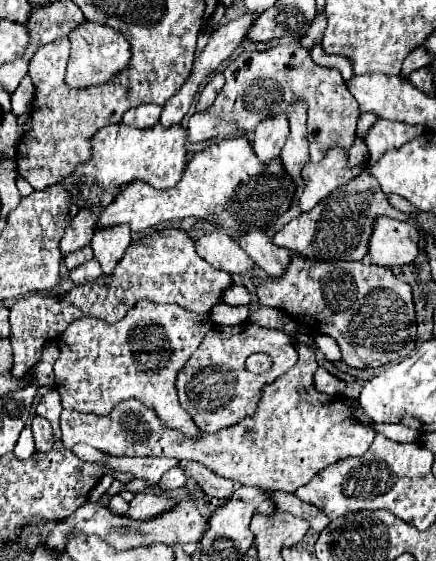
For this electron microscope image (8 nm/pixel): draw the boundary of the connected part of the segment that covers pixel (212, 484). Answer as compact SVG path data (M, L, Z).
M180 461L180 467L182 467L184 471L188 471L188 475L190 475L192 479L196 479L196 483L200 485L200 489L202 489L206 495L216 497L216 499L220 499L220 495L230 497L230 489L234 489L234 483L232 483L232 481L214 475L212 471L208 471L206 467L200 467L200 465L194 463L194 461Z

